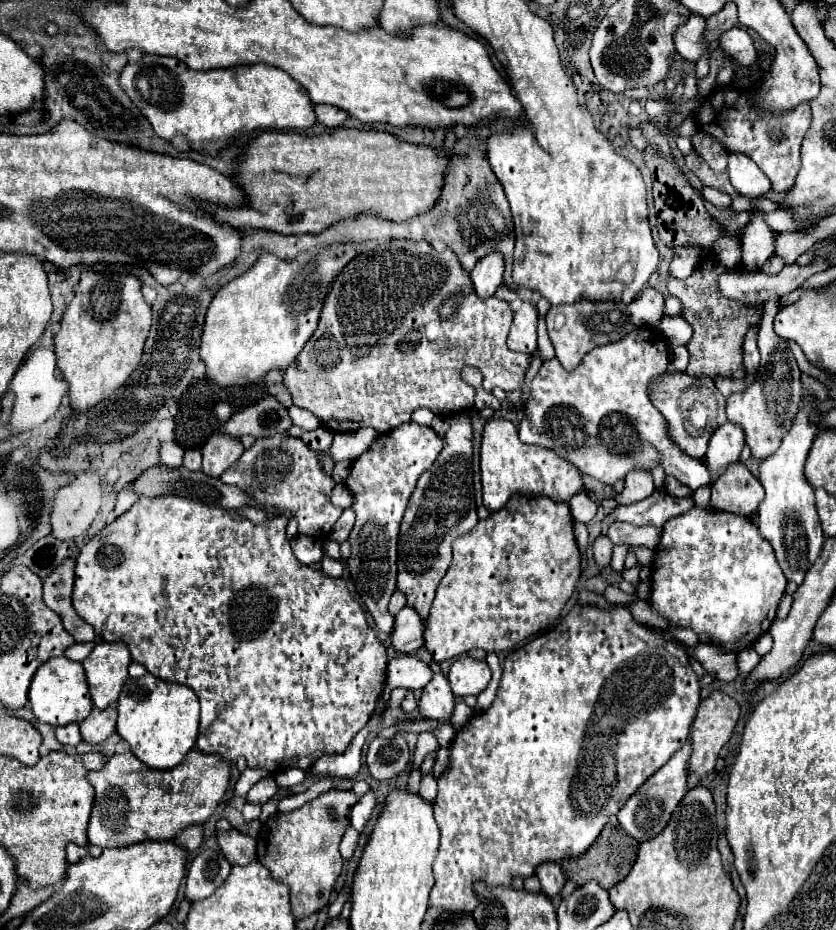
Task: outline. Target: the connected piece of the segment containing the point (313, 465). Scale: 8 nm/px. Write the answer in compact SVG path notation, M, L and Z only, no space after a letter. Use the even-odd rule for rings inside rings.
M286 433L256 439L254 445L222 473L220 481L250 493L252 499L258 501L258 509L274 507L278 511L290 511L298 521L298 533L312 539L326 539L342 513L342 509L330 503L334 479L324 475L316 453L308 449L302 439L288 437Z

